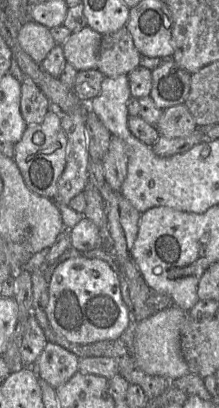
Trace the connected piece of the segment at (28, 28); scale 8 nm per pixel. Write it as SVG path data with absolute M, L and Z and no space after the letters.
M29 20L20 26L18 31L18 43L36 63L41 64L56 42L50 29Z

